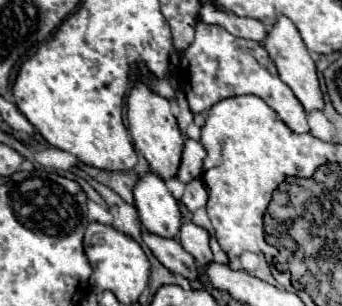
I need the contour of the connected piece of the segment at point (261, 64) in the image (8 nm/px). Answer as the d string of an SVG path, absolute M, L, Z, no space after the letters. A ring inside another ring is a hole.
M198 22L194 42L182 52L180 74L182 74L182 90L186 94L192 112L202 114L224 98L254 94L262 98L290 130L308 132L306 110L302 108L294 92L278 78L276 66L270 62L266 50L258 42L236 38L220 26Z

